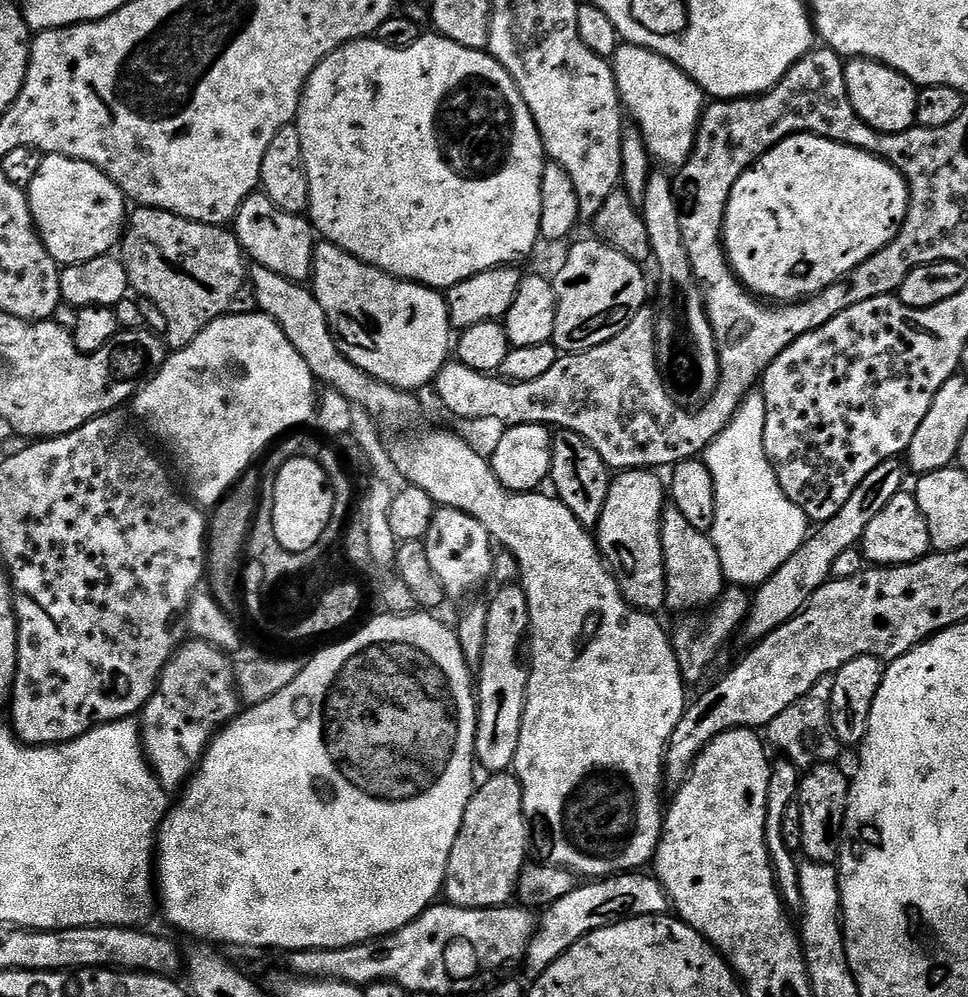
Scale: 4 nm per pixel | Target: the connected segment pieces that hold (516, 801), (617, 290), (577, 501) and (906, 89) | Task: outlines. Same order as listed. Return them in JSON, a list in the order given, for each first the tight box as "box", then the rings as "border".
[{"box":[442,771,530,908],"border":[[[511,771],[497,772],[487,779],[481,788],[479,785],[473,791],[462,818],[462,830],[458,838],[454,838],[454,850],[450,850],[450,862],[442,892],[447,903],[455,904],[458,908],[499,908],[507,905],[511,901],[508,899],[517,895],[520,874],[526,867],[524,859],[528,856],[530,825],[524,816],[520,779]]]},{"box":[551,240,648,354],"border":[[[602,240],[578,241],[554,275],[556,317],[551,343],[564,354],[585,352],[594,346],[602,346],[602,342],[610,342],[614,334],[622,334],[630,318],[646,306],[648,280],[644,270],[629,256]]]},{"box":[550,430,610,526],"border":[[[556,430],[552,432],[552,471],[550,473],[550,484],[553,484],[555,495],[578,518],[578,522],[585,526],[595,526],[600,522],[602,506],[606,506],[606,494],[610,483],[610,469],[602,457],[596,453],[590,445],[578,434],[567,430]]]},{"box":[844,58,917,132],"border":[[[852,58],[845,63],[844,77],[850,102],[858,114],[872,128],[879,132],[905,132],[916,124],[917,85],[898,70],[880,64],[876,60]]]}]

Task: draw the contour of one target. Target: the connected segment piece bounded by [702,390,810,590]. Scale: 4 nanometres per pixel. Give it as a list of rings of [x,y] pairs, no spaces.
[[[753,390],[738,406],[734,418],[714,438],[714,442],[702,454],[704,465],[710,470],[710,478],[714,478],[714,526],[710,533],[714,546],[718,550],[718,558],[722,562],[724,579],[729,585],[739,586],[745,590],[755,589],[765,584],[767,580],[780,569],[782,564],[810,535],[810,521],[808,515],[782,490],[778,478],[768,461],[764,435],[766,434],[766,402],[763,391]]]

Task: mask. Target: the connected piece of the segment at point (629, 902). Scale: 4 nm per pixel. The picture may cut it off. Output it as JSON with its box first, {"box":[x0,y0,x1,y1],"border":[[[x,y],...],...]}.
{"box":[526,870,670,977],"border":[[[637,870],[581,883],[570,894],[558,898],[543,909],[536,925],[536,933],[528,947],[526,969],[528,968],[529,977],[542,975],[547,968],[554,966],[554,962],[558,962],[558,958],[562,958],[562,954],[566,954],[566,950],[570,950],[570,946],[574,946],[574,942],[586,938],[586,934],[594,930],[614,926],[623,920],[665,915],[670,908],[668,896],[655,875],[648,873],[647,876],[646,873],[647,871]]]}

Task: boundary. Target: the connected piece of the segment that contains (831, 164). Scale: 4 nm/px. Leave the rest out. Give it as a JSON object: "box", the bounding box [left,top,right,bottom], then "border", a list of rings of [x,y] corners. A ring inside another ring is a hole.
{"box":[722,132,908,304],"border":[[[800,132],[778,142],[734,182],[724,211],[722,239],[728,265],[757,298],[790,304],[838,284],[900,232],[908,213],[908,183],[880,156]]]}

